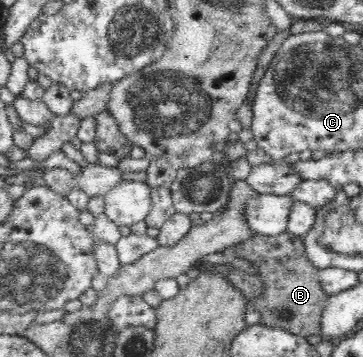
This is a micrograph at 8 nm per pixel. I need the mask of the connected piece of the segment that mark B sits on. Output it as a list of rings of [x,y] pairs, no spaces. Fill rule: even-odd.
[[[288,231],[276,236],[254,234],[251,239],[235,246],[235,256],[258,265],[258,277],[265,284],[265,291],[258,298],[256,308],[263,325],[282,328],[303,337],[321,334],[321,316],[328,308],[330,296],[320,284],[319,269],[307,257],[303,237]]]

